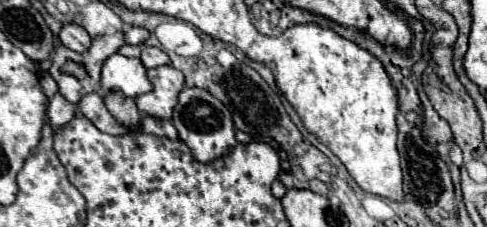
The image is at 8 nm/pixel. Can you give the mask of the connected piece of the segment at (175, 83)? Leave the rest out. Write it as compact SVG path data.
M160 66L148 70L148 78L154 90L136 98L138 110L148 116L170 120L176 106L176 96L184 88L184 74L174 66Z

